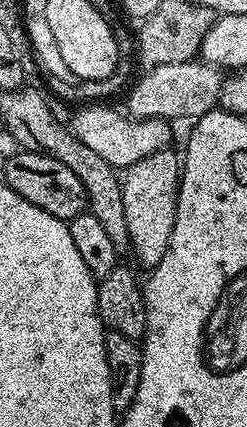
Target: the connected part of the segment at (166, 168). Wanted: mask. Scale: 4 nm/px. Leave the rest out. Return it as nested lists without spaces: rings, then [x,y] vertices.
[[[165,149],[152,153],[142,160],[136,161],[130,167],[125,168],[124,178],[121,180],[122,197],[124,205],[124,220],[127,222],[127,237],[129,250],[134,250],[134,255],[146,266],[152,269],[164,257],[168,249],[168,241],[172,237],[172,229],[176,225],[176,209],[178,208],[178,185],[180,182],[180,155]]]

